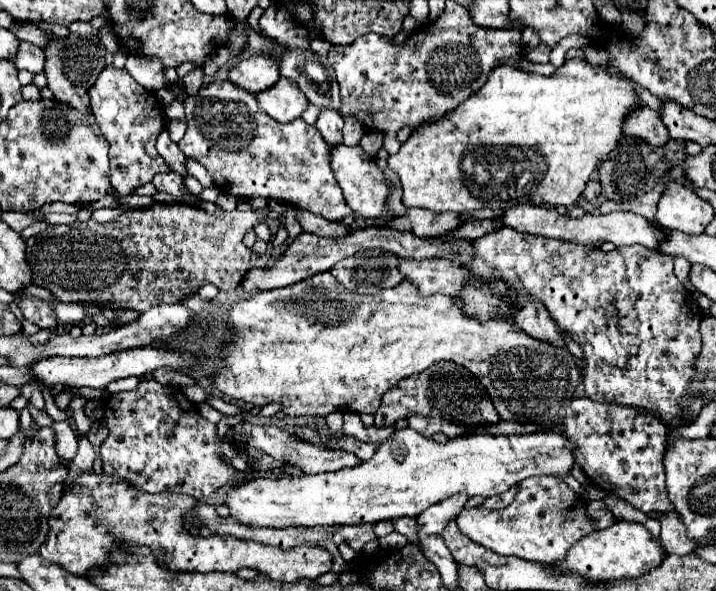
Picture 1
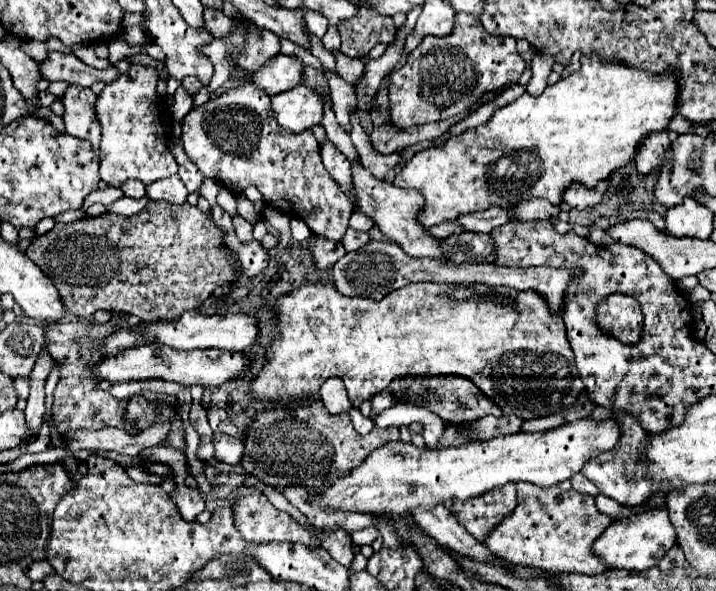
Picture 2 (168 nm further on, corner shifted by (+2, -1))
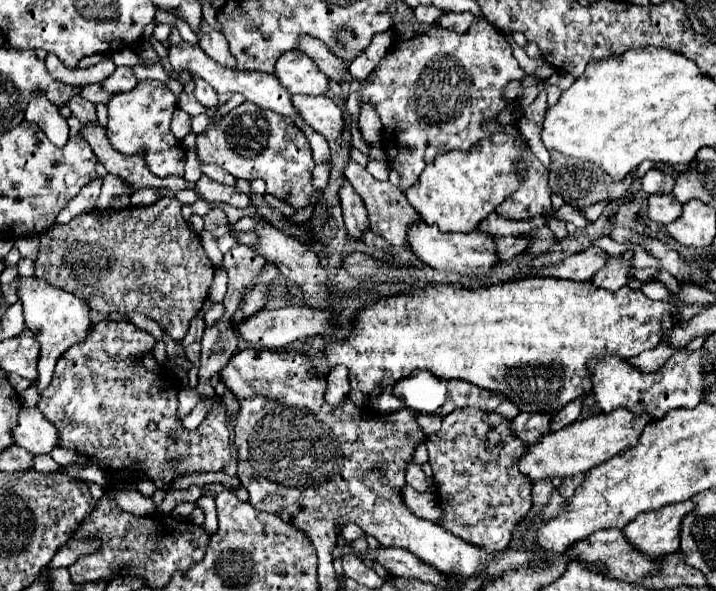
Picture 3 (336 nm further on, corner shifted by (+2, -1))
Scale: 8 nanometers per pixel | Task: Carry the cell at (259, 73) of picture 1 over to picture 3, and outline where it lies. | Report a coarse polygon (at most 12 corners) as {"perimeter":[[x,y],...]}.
{"perimeter":[[300,50],[282,54],[274,74],[290,94],[322,96],[330,78]]}

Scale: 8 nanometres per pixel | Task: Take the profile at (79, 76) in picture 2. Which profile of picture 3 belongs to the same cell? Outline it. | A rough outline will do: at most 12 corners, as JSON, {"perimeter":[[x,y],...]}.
{"perimeter":[[116,68],[102,82],[108,94],[128,92],[138,84],[132,68]]}

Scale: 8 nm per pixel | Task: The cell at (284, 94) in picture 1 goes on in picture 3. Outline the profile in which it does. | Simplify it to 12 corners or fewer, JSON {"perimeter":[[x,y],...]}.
{"perimeter":[[292,96],[298,114],[326,140],[344,130],[328,96]]}

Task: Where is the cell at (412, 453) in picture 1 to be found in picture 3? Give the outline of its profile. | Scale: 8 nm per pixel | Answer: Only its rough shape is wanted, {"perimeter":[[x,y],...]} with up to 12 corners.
{"perimeter":[[626,408],[550,432],[518,462],[566,478],[636,446],[654,418]]}

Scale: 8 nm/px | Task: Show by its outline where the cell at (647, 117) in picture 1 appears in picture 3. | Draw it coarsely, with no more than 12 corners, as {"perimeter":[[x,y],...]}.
{"perimeter":[[650,170],[642,178],[642,190],[670,194],[674,176]]}

